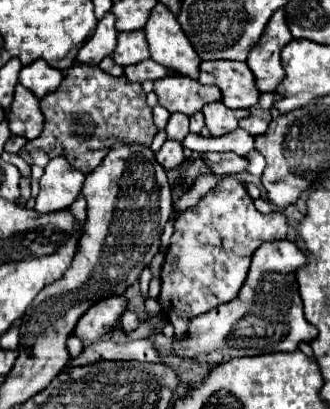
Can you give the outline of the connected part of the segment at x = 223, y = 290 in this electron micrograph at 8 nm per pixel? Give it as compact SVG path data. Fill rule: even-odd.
M223 177L223 181L219 181L197 205L183 211L175 221L175 233L171 235L171 245L169 245L167 255L165 255L165 263L163 263L163 269L161 269L163 285L161 285L161 295L159 295L163 315L175 327L175 337L185 339L189 319L193 319L193 317L197 317L197 315L201 315L209 309L215 309L221 303L235 299L241 285L245 283L249 263L251 263L255 249L261 243L279 241L279 239L285 239L285 237L287 237L285 215L283 213L261 215L255 209L253 199L245 191L243 183L239 183L233 177Z

